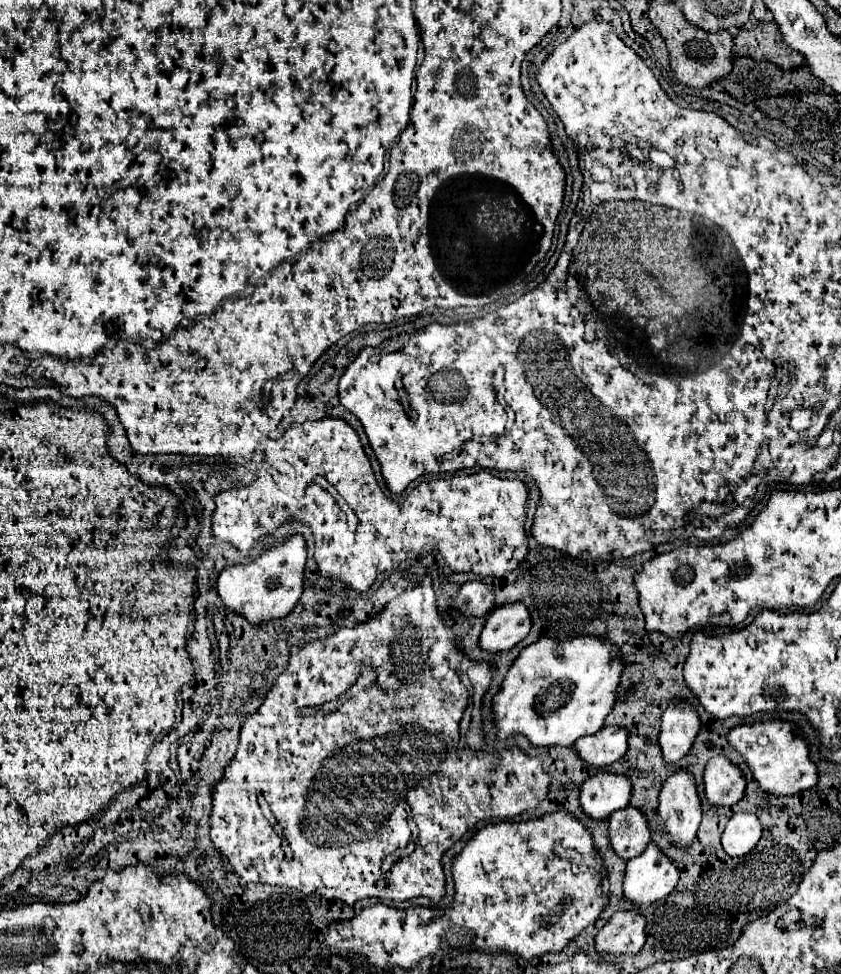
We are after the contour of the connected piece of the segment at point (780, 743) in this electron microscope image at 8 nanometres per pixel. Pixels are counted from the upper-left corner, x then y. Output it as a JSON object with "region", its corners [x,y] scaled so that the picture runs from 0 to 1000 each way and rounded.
{"region":[[[906,740],[897,744],[880,744],[868,748],[863,759],[885,777],[887,785],[894,792],[894,798],[913,816],[946,816],[973,804],[970,787],[961,779],[961,765],[949,753],[939,751],[937,740]]]}

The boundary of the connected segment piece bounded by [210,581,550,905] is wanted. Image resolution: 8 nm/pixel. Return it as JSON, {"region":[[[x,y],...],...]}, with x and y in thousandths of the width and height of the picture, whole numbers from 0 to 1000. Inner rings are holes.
{"region":[[[502,597],[495,605],[483,607],[478,611],[473,611],[471,615],[466,615],[449,633],[445,633],[445,636],[440,636],[435,640],[428,640],[421,646],[404,646],[402,650],[397,650],[390,656],[371,658],[371,660],[364,660],[364,662],[347,664],[345,681],[342,681],[340,689],[328,697],[326,705],[319,709],[319,714],[316,714],[314,722],[309,724],[309,728],[302,734],[297,734],[293,738],[293,742],[288,744],[288,751],[285,751],[285,767],[283,767],[276,783],[266,790],[266,798],[262,800],[262,804],[254,810],[254,824],[252,824],[254,829],[252,829],[252,837],[250,837],[250,849],[252,849],[250,851],[250,861],[252,861],[254,870],[264,878],[271,880],[271,884],[278,890],[281,898],[285,900],[285,909],[288,911],[293,911],[293,907],[350,911],[350,913],[357,913],[364,919],[378,917],[378,919],[385,919],[390,923],[407,923],[414,929],[421,929],[423,925],[435,923],[435,921],[445,921],[445,911],[447,911],[447,905],[452,902],[454,882],[459,878],[468,876],[471,872],[480,870],[488,863],[488,851],[485,851],[485,845],[483,845],[485,843],[485,833],[483,833],[485,831],[485,824],[483,824],[483,818],[488,818],[488,835],[490,835],[492,845],[499,851],[499,857],[497,857],[497,863],[495,863],[492,874],[485,880],[473,882],[468,886],[466,900],[459,900],[457,902],[459,905],[459,911],[454,915],[453,923],[483,925],[502,919],[502,921],[511,921],[514,925],[523,925],[523,921],[528,919],[528,894],[526,894],[526,888],[523,888],[523,880],[526,880],[526,876],[540,863],[545,863],[549,859],[549,855],[554,855],[556,849],[561,849],[564,845],[576,843],[576,841],[606,841],[606,839],[611,839],[611,837],[616,837],[621,833],[635,831],[640,826],[640,822],[649,818],[652,806],[654,806],[654,796],[649,796],[647,790],[644,790],[644,785],[640,781],[625,777],[614,765],[611,767],[604,767],[604,769],[597,769],[597,775],[592,779],[590,777],[587,779],[578,779],[576,775],[568,775],[568,773],[564,775],[566,771],[572,769],[579,772],[581,771],[580,769],[576,769],[579,767],[579,764],[577,761],[573,761],[576,760],[576,755],[571,728],[564,728],[564,731],[568,733],[561,736],[559,744],[562,745],[558,746],[558,753],[554,755],[554,763],[556,765],[554,770],[560,777],[552,777],[552,771],[545,767],[545,755],[547,755],[545,744],[547,744],[547,738],[549,738],[549,734],[552,734],[552,730],[556,726],[556,718],[560,716],[562,722],[572,723],[576,713],[583,705],[585,693],[580,689],[580,685],[583,685],[580,681],[556,679],[556,676],[552,671],[545,669],[546,666],[542,656],[537,652],[537,648],[530,646],[530,640],[523,636],[523,631],[516,625],[518,625],[518,613],[516,611],[507,611],[504,597]],[[442,658],[445,658],[445,691],[442,691]],[[447,757],[461,757],[461,763],[435,763],[435,761],[442,761]],[[526,763],[530,763],[528,769],[530,767],[545,767],[545,771],[533,771],[533,777],[523,785],[523,781],[526,781]],[[309,814],[321,824],[321,831],[323,831],[326,839],[340,851],[340,863],[342,863],[342,868],[347,872],[347,884],[340,882],[338,874],[335,874],[335,861],[331,859],[331,855],[326,853],[326,849],[321,847],[321,843],[312,837],[312,831],[309,831],[309,824],[307,824],[307,818],[304,818]]]}

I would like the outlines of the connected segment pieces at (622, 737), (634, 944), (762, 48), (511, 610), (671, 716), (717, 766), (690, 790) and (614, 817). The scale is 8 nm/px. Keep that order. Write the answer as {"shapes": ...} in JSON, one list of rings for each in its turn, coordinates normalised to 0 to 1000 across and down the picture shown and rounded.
{"shapes":[[[[716,746],[711,755],[699,755],[683,763],[687,779],[704,787],[718,787],[735,781],[747,765],[747,753],[740,746]]],[[[735,935],[709,960],[713,980],[756,980],[768,966],[768,946],[756,935]]],[[[920,22],[882,28],[873,38],[873,52],[878,56],[889,56],[897,63],[918,63],[935,73],[956,65],[956,59],[949,52],[939,52],[930,44],[930,34]]],[[[602,619],[590,623],[568,656],[573,668],[597,670],[606,668],[630,648],[630,631],[621,619]]],[[[804,720],[794,724],[794,728],[787,732],[787,748],[782,757],[792,783],[806,783],[818,775],[830,748],[832,738],[818,722]]],[[[849,777],[837,790],[837,818],[844,826],[870,829],[885,816],[882,792],[863,777]]],[[[806,792],[792,800],[785,812],[782,837],[790,843],[797,866],[806,872],[820,870],[835,841],[832,822],[820,794]]],[[[742,829],[725,837],[723,861],[730,876],[737,882],[747,884],[751,880],[759,880],[773,866],[773,847],[759,831]]]]}

